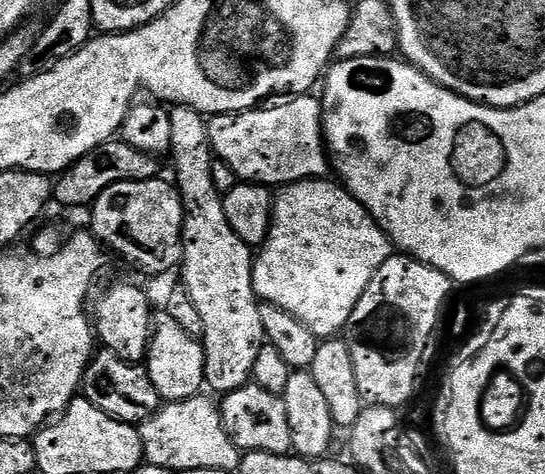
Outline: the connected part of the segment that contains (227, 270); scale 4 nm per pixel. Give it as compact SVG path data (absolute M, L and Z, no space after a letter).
M176 106L168 113L172 128L172 150L170 159L176 163L176 177L174 183L180 191L182 206L184 207L184 258L182 273L184 272L183 287L187 288L194 306L198 306L198 314L202 314L204 334L204 383L210 389L227 394L238 390L243 384L252 380L254 361L258 358L258 350L265 344L262 330L261 301L252 289L252 265L254 263L253 249L226 222L224 197L214 186L214 159L208 133L208 120L204 113Z

